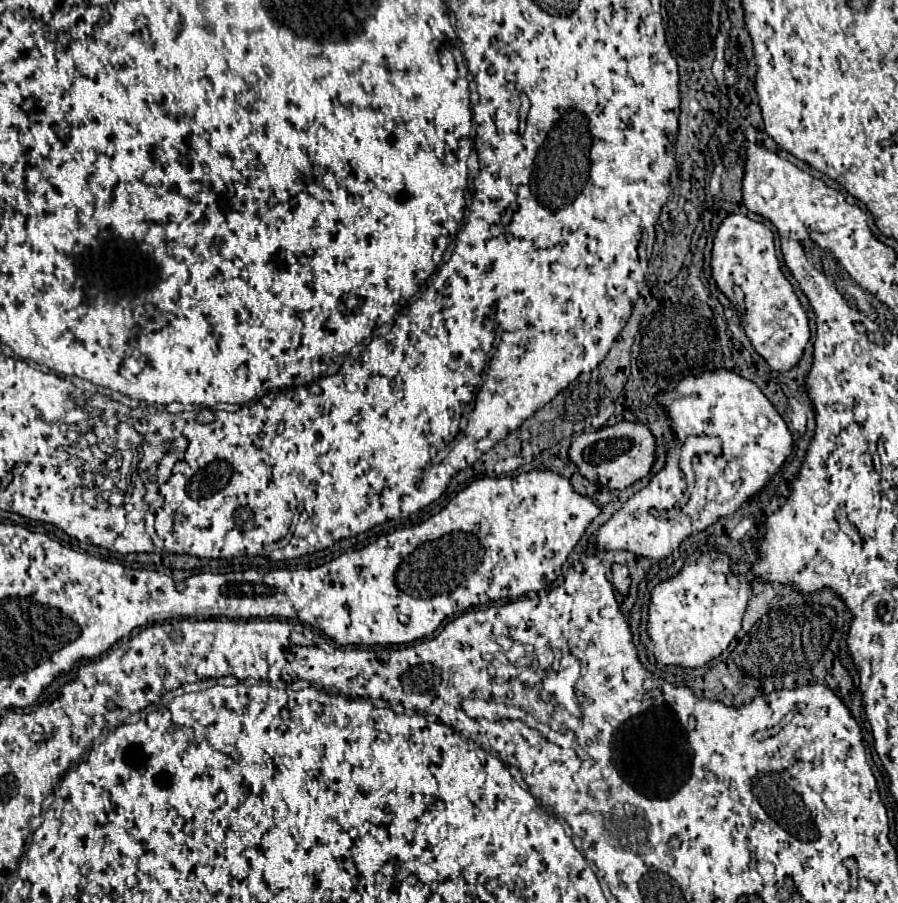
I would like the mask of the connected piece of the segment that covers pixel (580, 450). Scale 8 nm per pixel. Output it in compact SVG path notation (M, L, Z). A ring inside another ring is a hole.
M619 422L615 426L605 426L591 434L581 434L579 438L575 438L569 448L569 458L577 464L577 470L595 484L609 490L623 490L651 472L655 450L655 436L645 424Z

